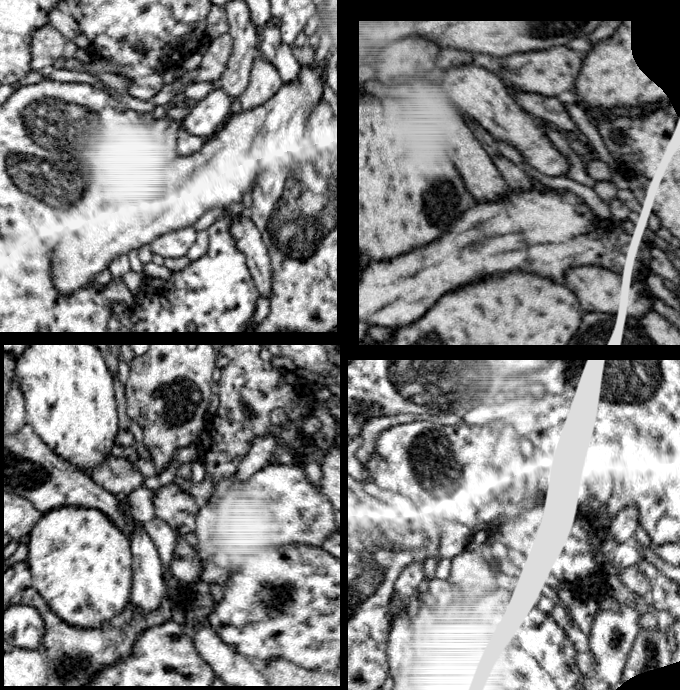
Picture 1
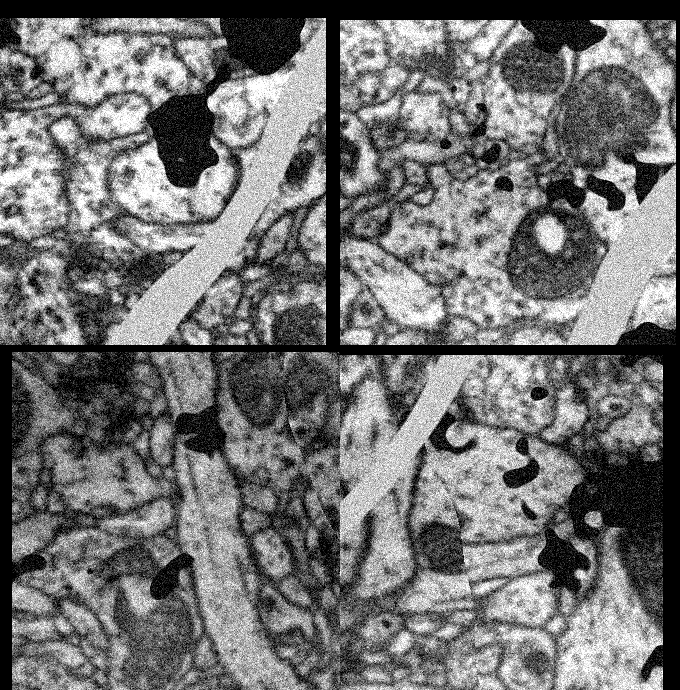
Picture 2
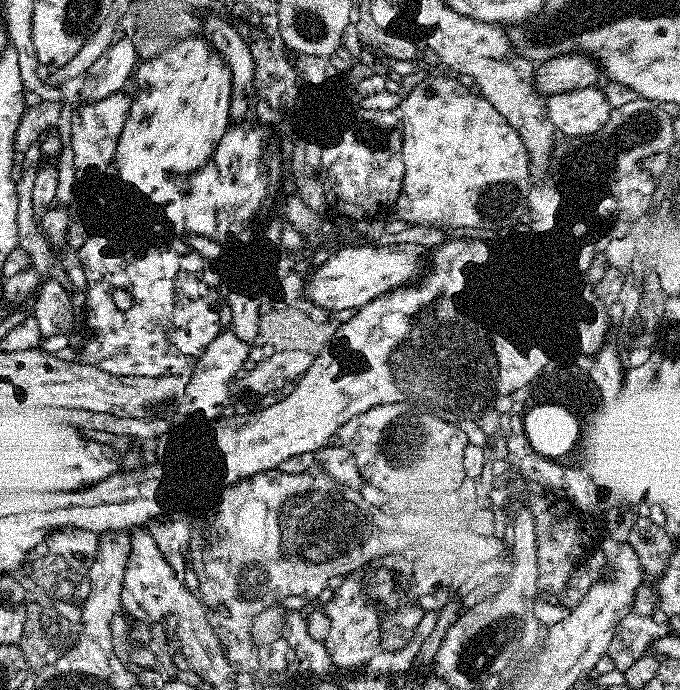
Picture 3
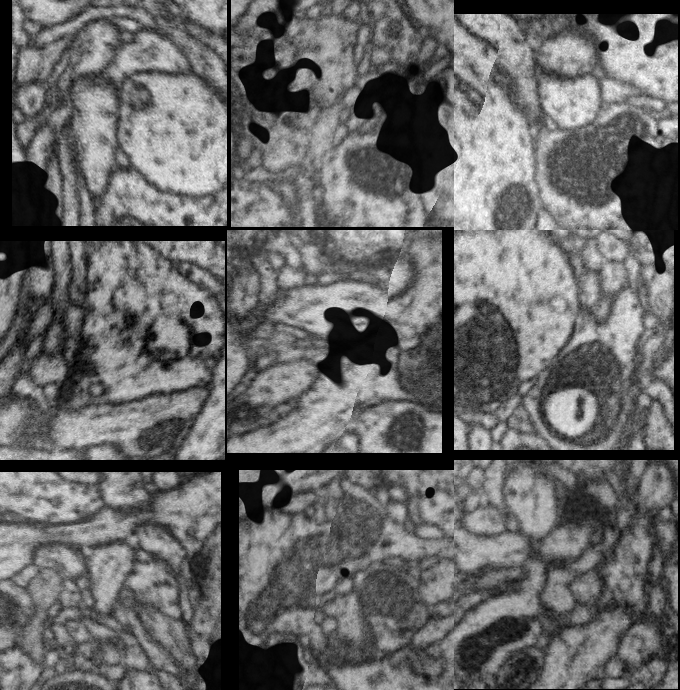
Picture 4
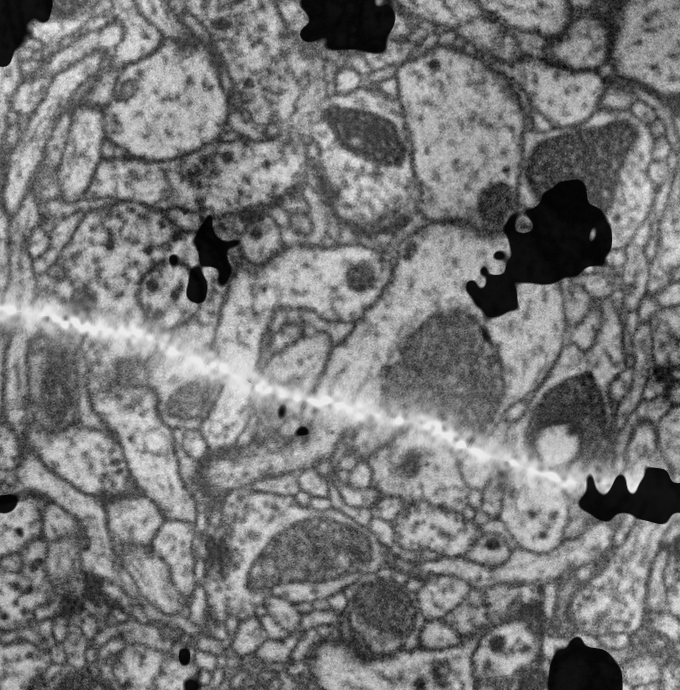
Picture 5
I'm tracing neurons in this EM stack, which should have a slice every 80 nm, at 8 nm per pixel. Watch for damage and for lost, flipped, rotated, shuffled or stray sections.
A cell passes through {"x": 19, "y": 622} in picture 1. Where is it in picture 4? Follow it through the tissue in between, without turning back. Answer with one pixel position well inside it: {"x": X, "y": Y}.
{"x": 122, "y": 277}

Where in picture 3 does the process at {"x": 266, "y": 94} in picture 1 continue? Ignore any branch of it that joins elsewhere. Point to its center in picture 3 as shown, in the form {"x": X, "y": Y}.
{"x": 257, "y": 391}

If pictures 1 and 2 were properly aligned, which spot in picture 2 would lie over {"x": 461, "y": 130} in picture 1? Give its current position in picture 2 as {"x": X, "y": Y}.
{"x": 488, "y": 568}

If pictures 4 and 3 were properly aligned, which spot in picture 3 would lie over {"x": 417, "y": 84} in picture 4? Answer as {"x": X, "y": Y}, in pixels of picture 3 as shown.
{"x": 408, "y": 75}

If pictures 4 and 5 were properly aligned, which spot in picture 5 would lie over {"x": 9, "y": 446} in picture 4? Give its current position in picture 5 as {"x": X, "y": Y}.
{"x": 42, "y": 394}

